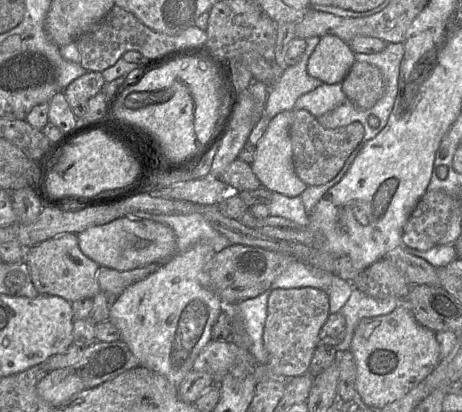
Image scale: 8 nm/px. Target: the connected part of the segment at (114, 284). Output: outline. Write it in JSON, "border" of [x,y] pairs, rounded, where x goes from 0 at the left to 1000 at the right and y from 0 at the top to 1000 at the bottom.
{"border":[[[331,636],[316,646],[275,658],[255,658],[216,646],[210,660],[210,682],[221,706],[258,718],[275,697],[338,660],[355,636]]]}

